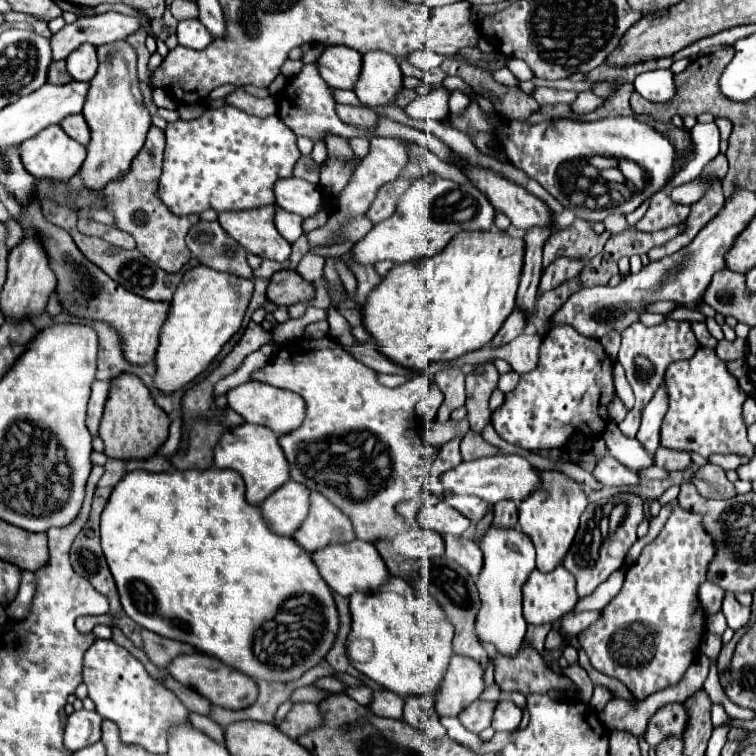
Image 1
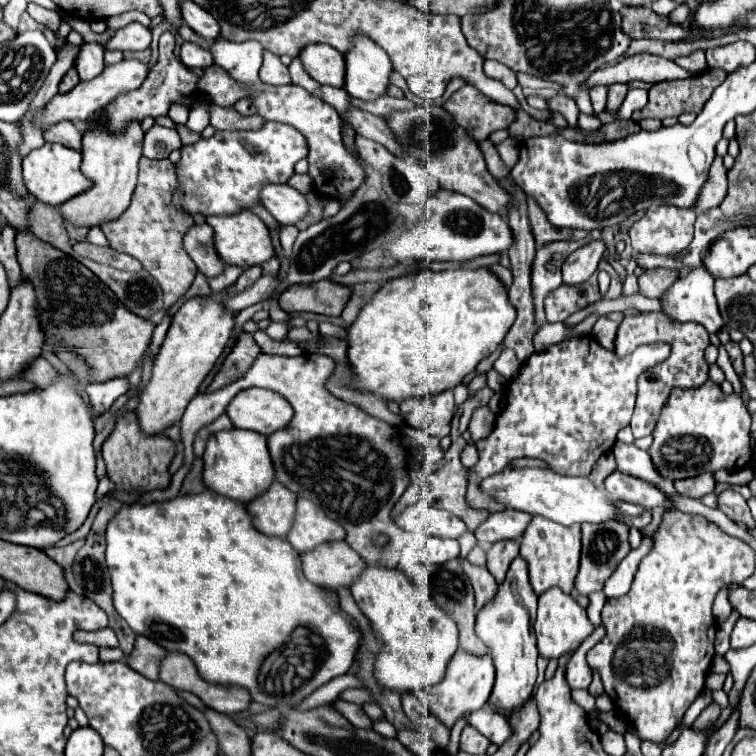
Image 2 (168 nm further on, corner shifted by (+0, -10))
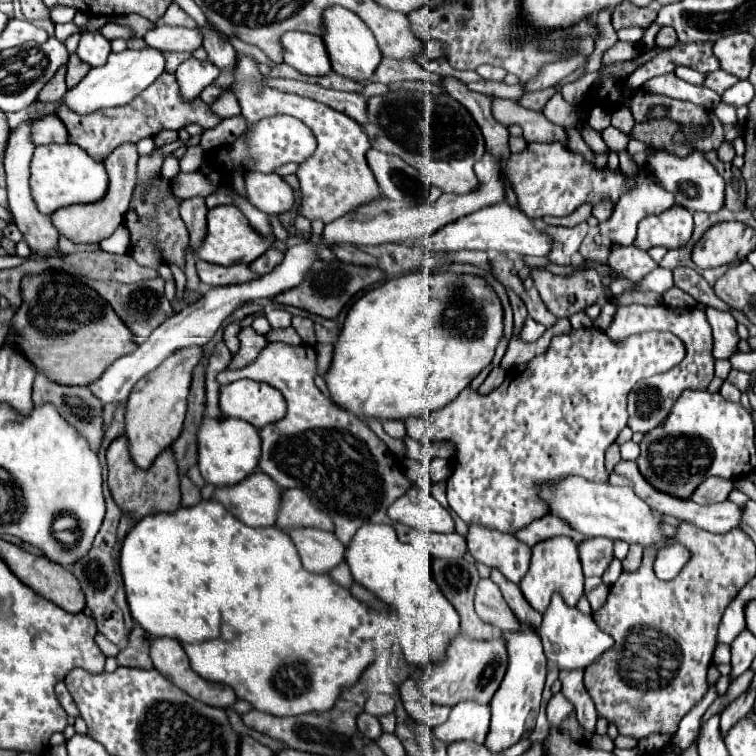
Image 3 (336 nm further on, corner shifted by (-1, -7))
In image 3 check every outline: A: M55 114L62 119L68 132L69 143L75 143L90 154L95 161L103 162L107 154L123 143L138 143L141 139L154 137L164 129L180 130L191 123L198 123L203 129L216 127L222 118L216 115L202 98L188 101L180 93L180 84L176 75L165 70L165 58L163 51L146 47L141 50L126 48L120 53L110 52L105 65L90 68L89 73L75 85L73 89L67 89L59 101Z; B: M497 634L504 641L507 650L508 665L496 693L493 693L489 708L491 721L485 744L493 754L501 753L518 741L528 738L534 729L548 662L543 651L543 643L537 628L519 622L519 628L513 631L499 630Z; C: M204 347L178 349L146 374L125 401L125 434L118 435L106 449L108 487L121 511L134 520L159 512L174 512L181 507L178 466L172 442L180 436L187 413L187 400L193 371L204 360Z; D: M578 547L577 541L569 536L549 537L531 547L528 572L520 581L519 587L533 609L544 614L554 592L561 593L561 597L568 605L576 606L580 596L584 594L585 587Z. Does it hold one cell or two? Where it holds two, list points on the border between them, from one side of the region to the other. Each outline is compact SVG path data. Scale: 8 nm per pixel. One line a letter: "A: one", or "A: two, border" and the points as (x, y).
A: two, border (165, 70), (142, 92), (119, 106), (79, 114), (62, 103), (59, 104)
B: one
C: two, border (125, 433), (129, 453), (133, 460), (141, 467), (148, 467), (168, 445), (170, 446)
D: one

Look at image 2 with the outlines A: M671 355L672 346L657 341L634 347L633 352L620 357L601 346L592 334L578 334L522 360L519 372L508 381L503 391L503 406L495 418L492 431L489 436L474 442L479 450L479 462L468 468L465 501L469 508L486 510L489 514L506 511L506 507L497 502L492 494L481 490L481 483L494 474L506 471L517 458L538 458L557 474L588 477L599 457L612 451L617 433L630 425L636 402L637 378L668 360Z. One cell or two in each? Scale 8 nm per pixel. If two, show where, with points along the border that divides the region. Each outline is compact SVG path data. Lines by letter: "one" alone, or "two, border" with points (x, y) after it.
A: one

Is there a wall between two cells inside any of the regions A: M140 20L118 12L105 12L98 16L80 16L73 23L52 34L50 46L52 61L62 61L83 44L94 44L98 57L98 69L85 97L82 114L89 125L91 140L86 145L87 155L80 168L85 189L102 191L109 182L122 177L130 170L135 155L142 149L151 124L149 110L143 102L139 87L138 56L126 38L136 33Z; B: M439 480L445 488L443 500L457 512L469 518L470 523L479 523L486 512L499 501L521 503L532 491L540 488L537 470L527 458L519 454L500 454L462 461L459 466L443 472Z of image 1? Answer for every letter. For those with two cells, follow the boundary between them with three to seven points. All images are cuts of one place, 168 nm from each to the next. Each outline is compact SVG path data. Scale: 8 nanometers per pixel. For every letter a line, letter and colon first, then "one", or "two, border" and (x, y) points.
A: two, border (125, 40), (118, 39), (114, 42), (99, 44), (96, 47)
B: two, border (446, 494), (449, 493), (457, 496), (462, 494), (475, 495), (487, 501), (491, 506)

